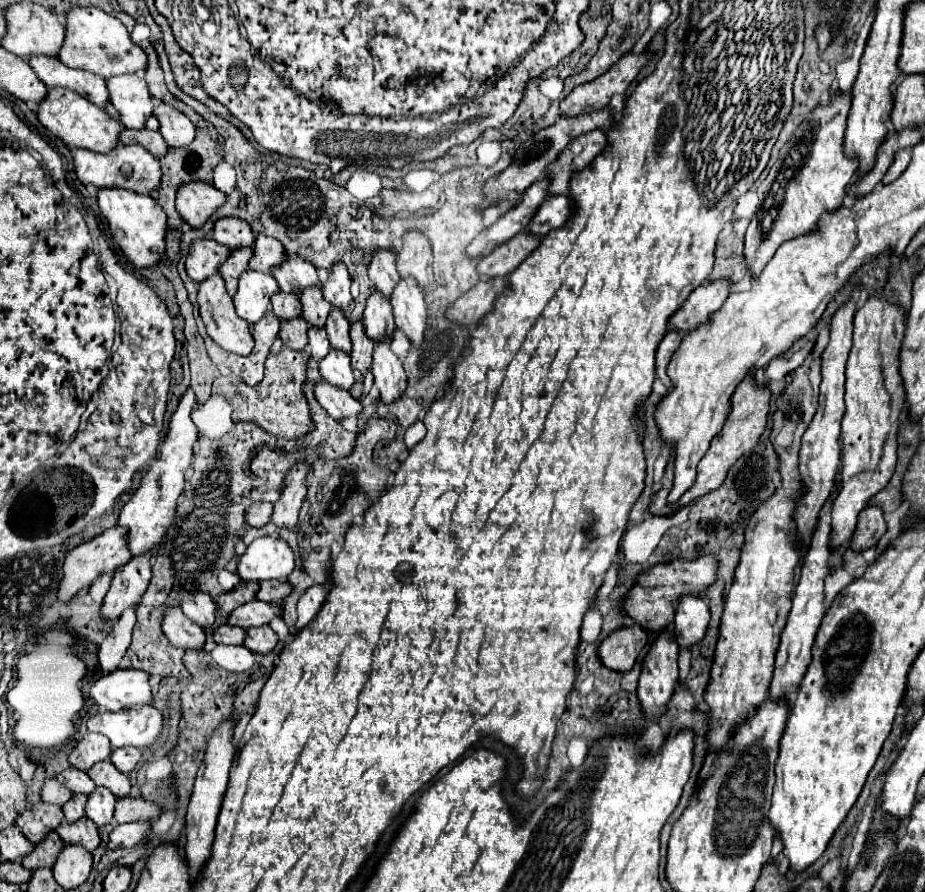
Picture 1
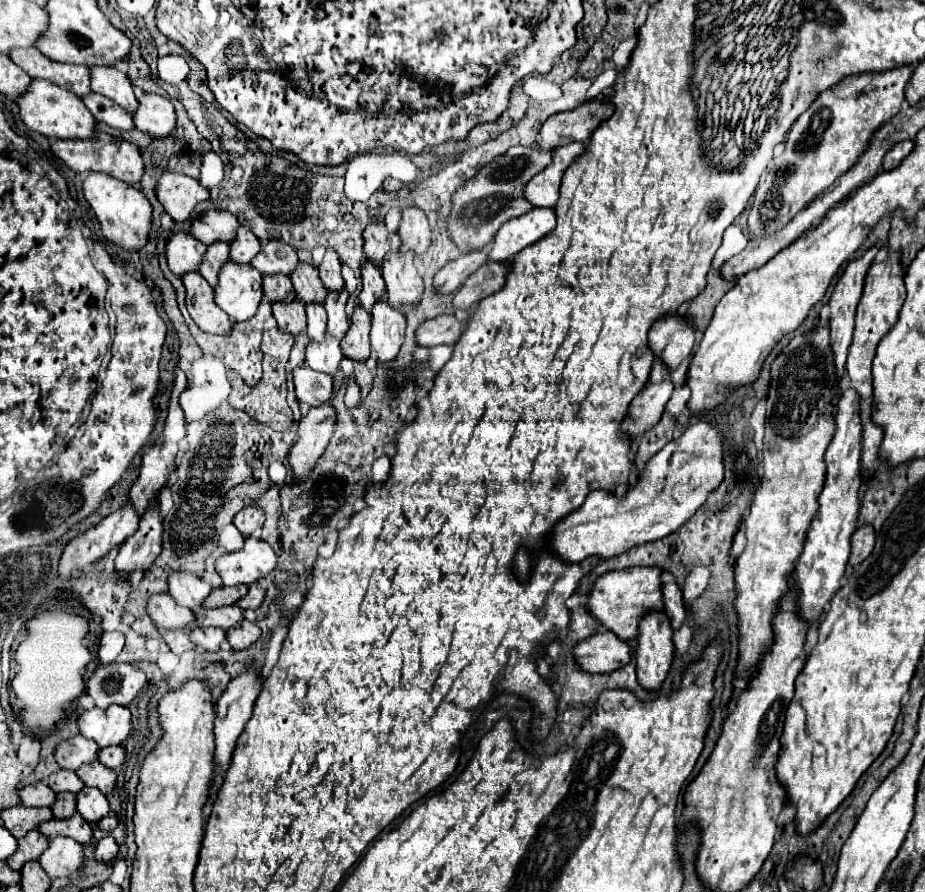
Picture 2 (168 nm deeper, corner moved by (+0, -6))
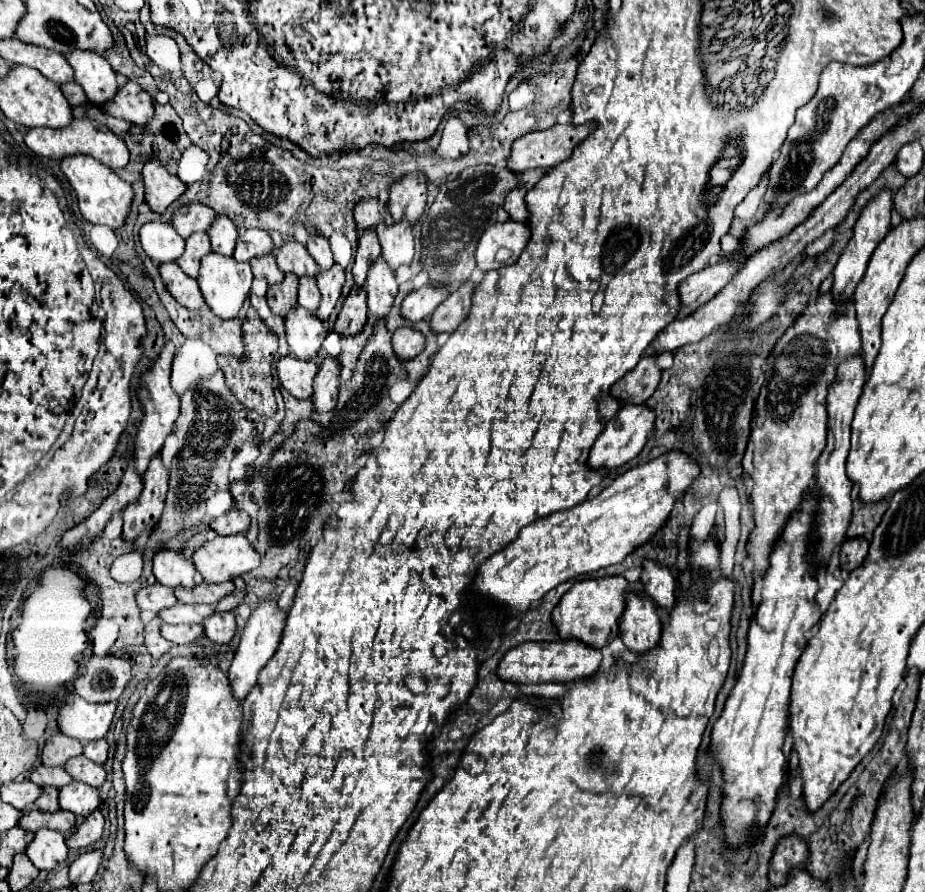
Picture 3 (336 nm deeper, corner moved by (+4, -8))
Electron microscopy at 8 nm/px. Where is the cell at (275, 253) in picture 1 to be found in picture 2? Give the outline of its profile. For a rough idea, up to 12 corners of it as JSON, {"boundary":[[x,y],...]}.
{"boundary":[[246,225],[230,241],[230,259],[250,263],[260,241]]}

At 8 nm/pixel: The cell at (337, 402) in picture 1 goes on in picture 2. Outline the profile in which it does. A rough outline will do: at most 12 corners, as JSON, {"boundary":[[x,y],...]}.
{"boundary":[[310,367],[292,371],[302,405],[332,401],[332,377]]}

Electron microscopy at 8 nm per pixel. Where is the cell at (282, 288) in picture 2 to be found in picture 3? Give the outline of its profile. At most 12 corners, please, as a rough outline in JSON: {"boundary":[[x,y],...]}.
{"boundary":[[270,255],[252,259],[254,277],[268,285],[284,281],[284,273]]}

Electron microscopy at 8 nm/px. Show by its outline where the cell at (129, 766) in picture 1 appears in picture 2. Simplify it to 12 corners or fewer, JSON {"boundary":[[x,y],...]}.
{"boundary":[[110,745],[98,751],[98,761],[118,769],[126,759],[122,745]]}

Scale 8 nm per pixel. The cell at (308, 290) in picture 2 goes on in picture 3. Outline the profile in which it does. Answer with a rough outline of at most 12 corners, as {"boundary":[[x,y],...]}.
{"boundary":[[298,241],[280,247],[280,271],[316,277],[316,263]]}

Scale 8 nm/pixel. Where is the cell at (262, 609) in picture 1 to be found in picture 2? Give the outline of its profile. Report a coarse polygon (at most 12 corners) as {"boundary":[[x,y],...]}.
{"boundary":[[236,605],[196,613],[198,627],[228,631],[244,619]]}

